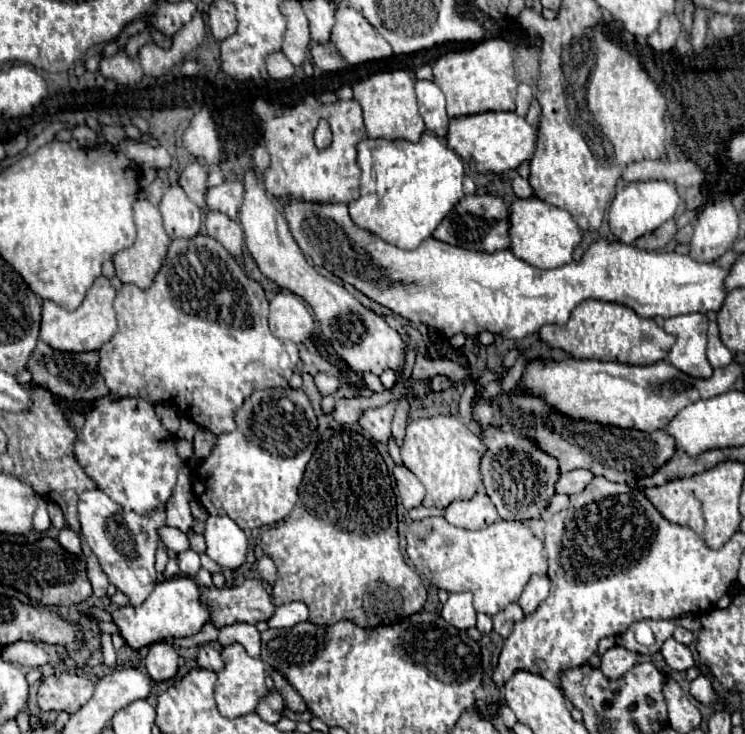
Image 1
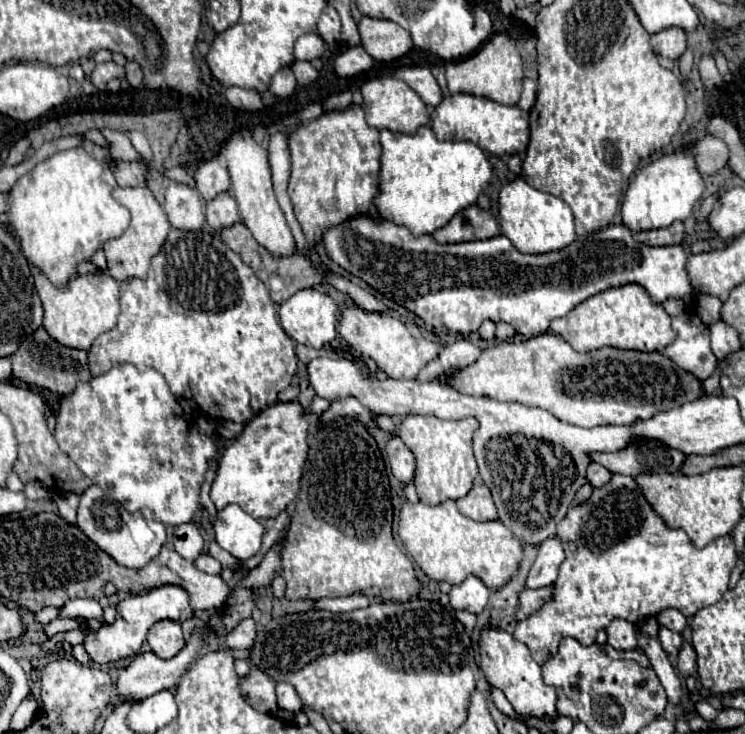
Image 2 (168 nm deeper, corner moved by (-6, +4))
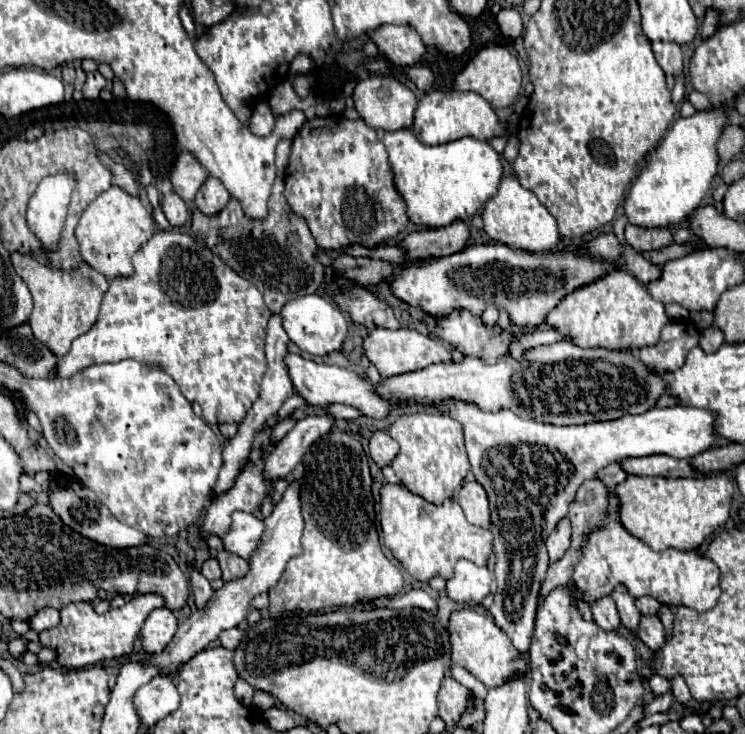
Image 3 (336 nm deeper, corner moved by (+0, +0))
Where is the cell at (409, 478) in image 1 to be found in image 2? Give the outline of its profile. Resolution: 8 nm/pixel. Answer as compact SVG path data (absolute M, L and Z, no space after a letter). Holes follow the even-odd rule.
M391 436L387 442L387 456L391 462L391 472L399 482L409 482L413 480L415 474L415 458L413 452L403 444L399 436Z

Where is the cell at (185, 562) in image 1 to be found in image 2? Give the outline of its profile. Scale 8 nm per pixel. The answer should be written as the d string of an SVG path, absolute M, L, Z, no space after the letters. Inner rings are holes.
M201 554L197 560L195 560L195 566L207 574L219 574L223 570L223 566L209 554Z

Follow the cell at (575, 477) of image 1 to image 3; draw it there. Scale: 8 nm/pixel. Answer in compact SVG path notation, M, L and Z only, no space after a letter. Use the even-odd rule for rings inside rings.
M613 462L613 464L605 466L601 472L597 472L597 478L599 478L599 480L601 480L609 490L613 490L619 482L623 482L623 480L627 478L627 474L619 468L617 462Z

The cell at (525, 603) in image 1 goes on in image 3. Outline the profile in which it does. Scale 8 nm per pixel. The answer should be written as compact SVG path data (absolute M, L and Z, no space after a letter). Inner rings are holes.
M567 518L557 524L557 528L549 534L545 544L547 544L551 564L553 564L553 560L561 560L561 556L565 556L565 552L569 550L569 544L571 544L571 524Z

